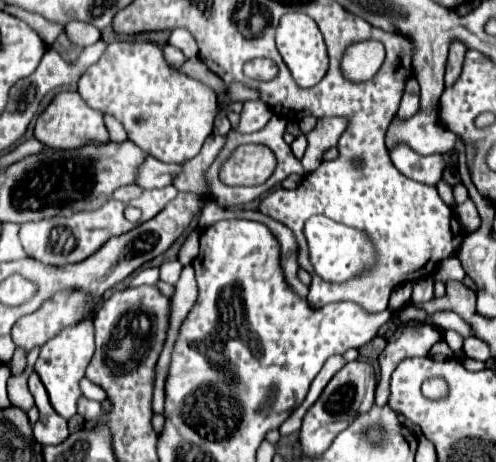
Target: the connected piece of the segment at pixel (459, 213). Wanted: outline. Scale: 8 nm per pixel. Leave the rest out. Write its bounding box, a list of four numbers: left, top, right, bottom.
[456,200,480,232]

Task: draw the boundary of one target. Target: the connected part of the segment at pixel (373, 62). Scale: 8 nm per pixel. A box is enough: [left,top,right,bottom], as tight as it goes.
[342,40,385,82]

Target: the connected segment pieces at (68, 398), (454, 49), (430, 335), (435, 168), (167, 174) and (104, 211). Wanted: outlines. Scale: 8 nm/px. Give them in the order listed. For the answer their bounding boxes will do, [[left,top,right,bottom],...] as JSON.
[[36,318,94,420],[450,42,466,84],[376,326,444,406],[390,146,446,186],[136,156,180,188],[20,200,134,266]]

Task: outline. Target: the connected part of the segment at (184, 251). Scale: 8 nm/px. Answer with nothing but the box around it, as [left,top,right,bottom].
[178,228,200,266]

